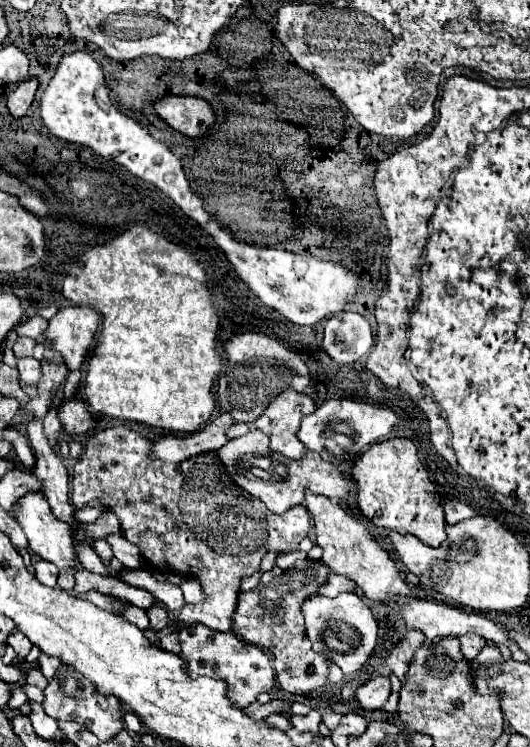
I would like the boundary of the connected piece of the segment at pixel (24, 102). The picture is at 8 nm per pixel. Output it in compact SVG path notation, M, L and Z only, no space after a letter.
M28 79L28 81L20 83L16 89L12 89L8 93L6 107L8 107L8 111L10 111L12 117L20 119L20 117L24 117L28 113L30 103L34 101L36 89L38 89L38 79Z

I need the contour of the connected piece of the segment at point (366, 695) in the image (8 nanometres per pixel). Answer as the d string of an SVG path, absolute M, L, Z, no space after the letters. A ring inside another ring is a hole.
M372 677L368 683L358 687L358 691L356 691L358 703L368 711L382 709L388 695L390 695L390 679L388 677Z

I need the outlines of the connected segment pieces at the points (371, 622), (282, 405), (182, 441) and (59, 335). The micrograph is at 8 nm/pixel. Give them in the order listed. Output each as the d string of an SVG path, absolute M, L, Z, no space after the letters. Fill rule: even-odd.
M340 593L334 599L314 595L314 597L310 597L310 599L306 599L302 603L302 615L304 615L304 625L306 625L306 635L312 641L314 651L328 655L342 669L344 675L350 675L350 673L356 673L356 671L362 669L362 665L368 661L368 657L372 655L372 651L376 647L378 625L376 625L376 619L372 617L370 607L358 595L354 595L354 593ZM332 625L334 627L346 625L346 627L352 627L354 633L356 633L356 637L352 639L352 643L348 647L342 647L342 653L340 651L332 651L330 647L326 647L326 641L322 639L322 633L326 629L330 629Z
M294 389L282 391L266 411L254 421L254 425L270 437L270 449L282 453L284 457L298 459L304 455L306 447L298 443L298 429L304 415L316 409L314 401L306 393Z
M220 413L216 419L190 435L176 435L154 441L154 447L150 451L156 459L162 459L166 463L180 463L190 457L220 449L228 441L224 431L230 425L234 425L232 417L228 413Z
M64 307L50 321L44 337L62 353L68 371L82 367L98 331L100 315L90 307Z

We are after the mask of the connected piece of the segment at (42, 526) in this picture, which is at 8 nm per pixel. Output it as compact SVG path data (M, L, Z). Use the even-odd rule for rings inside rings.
M28 493L28 495L20 497L20 501L12 509L12 515L18 519L20 527L24 529L24 533L30 541L30 551L34 555L54 563L58 569L72 569L72 573L76 573L74 545L72 545L72 537L70 537L70 527L54 517L54 513L50 511L48 501L44 499L42 493Z

